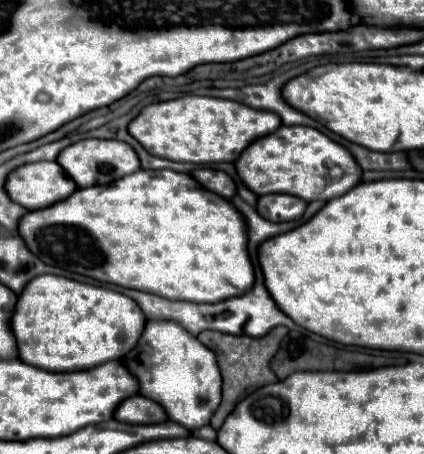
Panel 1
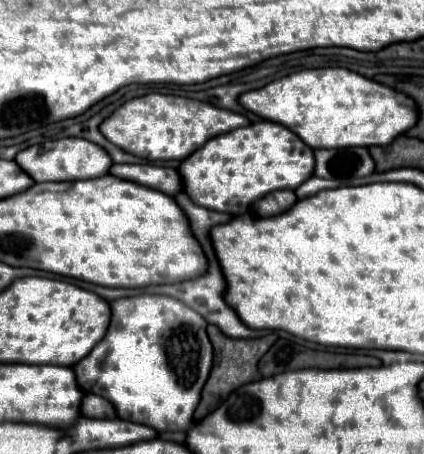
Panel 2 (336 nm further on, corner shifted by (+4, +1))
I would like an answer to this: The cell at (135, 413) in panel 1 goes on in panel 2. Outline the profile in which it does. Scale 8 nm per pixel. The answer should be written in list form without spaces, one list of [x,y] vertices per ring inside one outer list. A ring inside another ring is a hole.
[[[84,395],[84,403],[80,403],[80,413],[84,417],[116,417],[112,403],[96,395]]]

